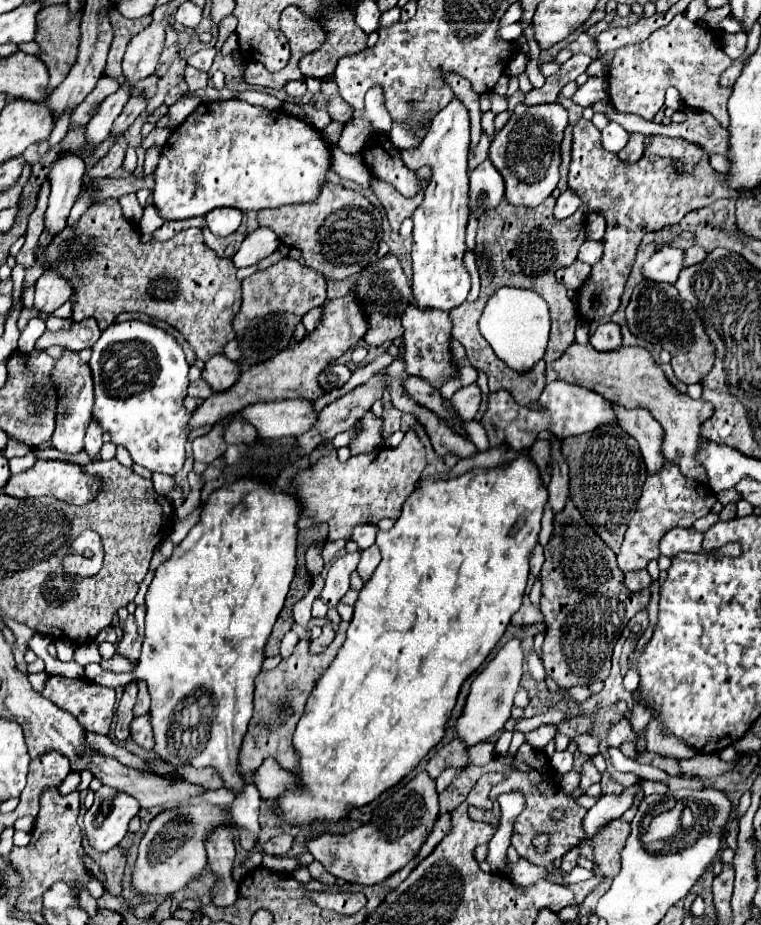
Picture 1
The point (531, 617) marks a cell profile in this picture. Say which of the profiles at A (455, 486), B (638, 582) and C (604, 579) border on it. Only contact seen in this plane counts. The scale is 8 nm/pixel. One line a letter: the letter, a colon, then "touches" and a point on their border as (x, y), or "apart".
A: touches (521, 600)
B: apart
C: touches (543, 615)

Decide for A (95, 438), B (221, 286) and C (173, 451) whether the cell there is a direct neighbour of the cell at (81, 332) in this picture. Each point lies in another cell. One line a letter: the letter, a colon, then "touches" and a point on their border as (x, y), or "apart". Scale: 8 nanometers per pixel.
A: apart
B: touches (92, 318)
C: touches (97, 340)

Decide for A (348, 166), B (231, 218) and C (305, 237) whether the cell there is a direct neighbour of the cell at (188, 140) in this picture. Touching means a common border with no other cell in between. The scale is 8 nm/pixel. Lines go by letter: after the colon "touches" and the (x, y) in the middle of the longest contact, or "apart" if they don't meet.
A: touches (329, 156)
B: touches (224, 207)
C: touches (295, 203)

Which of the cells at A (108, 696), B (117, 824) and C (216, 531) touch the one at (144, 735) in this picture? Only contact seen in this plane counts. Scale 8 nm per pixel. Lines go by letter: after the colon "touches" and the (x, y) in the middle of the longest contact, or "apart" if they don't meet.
A: apart
B: apart
C: touches (151, 731)

